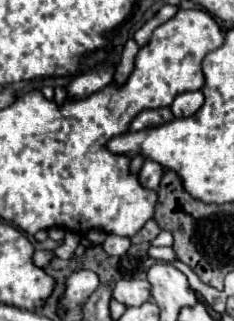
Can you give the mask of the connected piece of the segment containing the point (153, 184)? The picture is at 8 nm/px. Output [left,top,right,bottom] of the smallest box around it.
[140,160,164,188]

